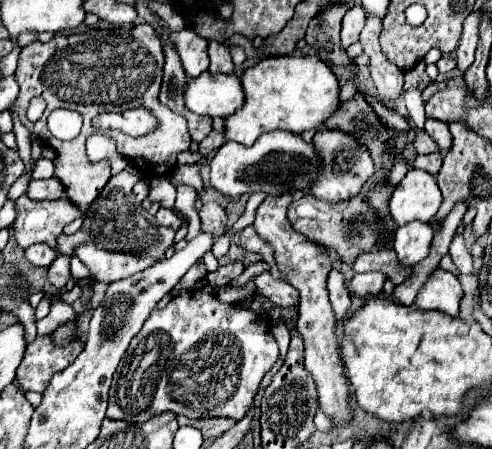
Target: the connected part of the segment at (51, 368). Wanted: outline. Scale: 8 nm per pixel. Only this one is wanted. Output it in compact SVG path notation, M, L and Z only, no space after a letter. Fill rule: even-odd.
M36 336L32 344L28 344L26 354L20 362L20 368L16 370L18 386L34 392L44 392L52 374L64 370L72 360L82 352L82 344L78 340L70 342L64 348L58 348L52 344L50 336Z

